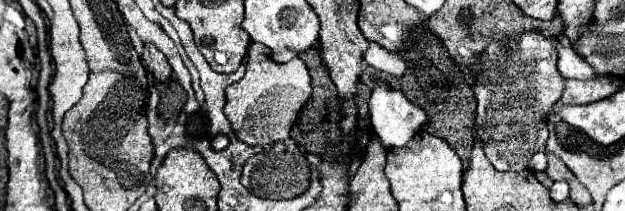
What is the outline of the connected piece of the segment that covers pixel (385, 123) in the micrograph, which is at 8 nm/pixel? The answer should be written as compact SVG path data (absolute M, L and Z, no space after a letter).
M375 87L369 101L369 119L381 143L389 149L403 147L421 129L427 115L399 89Z

